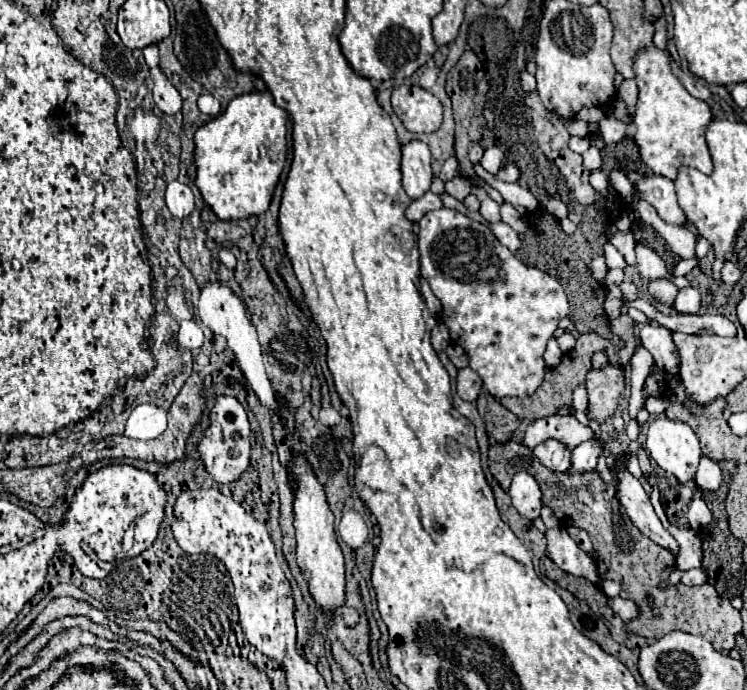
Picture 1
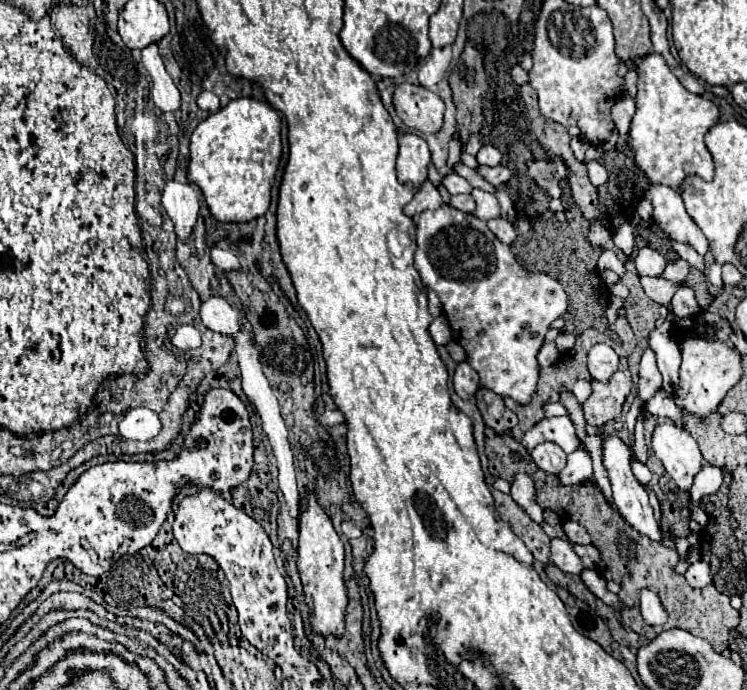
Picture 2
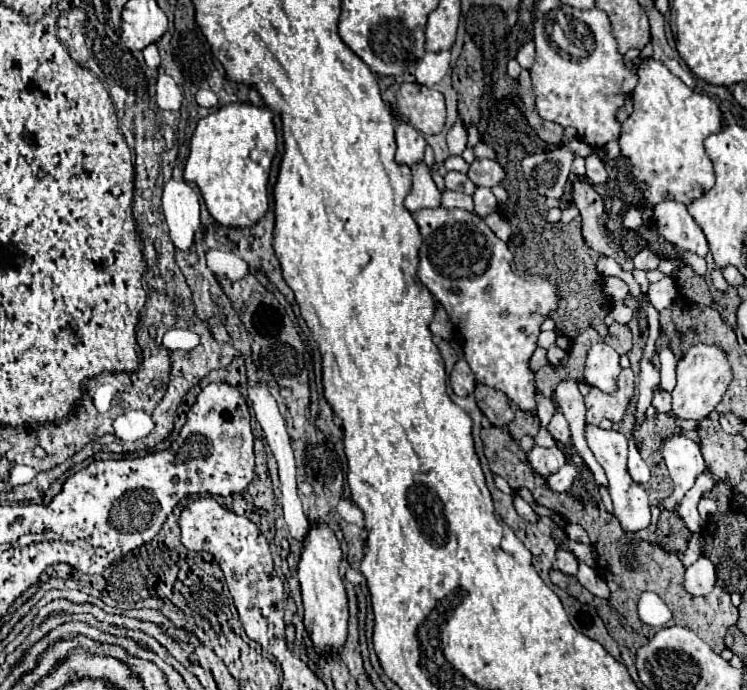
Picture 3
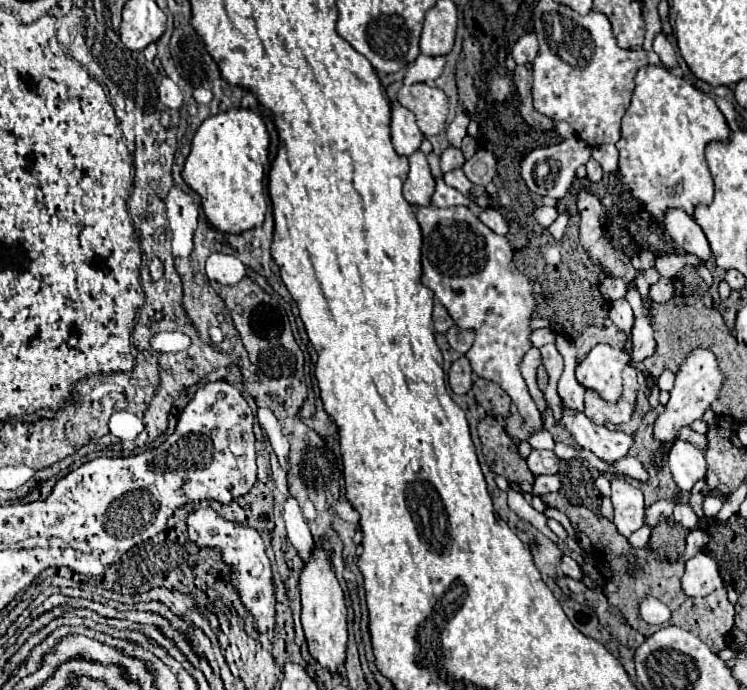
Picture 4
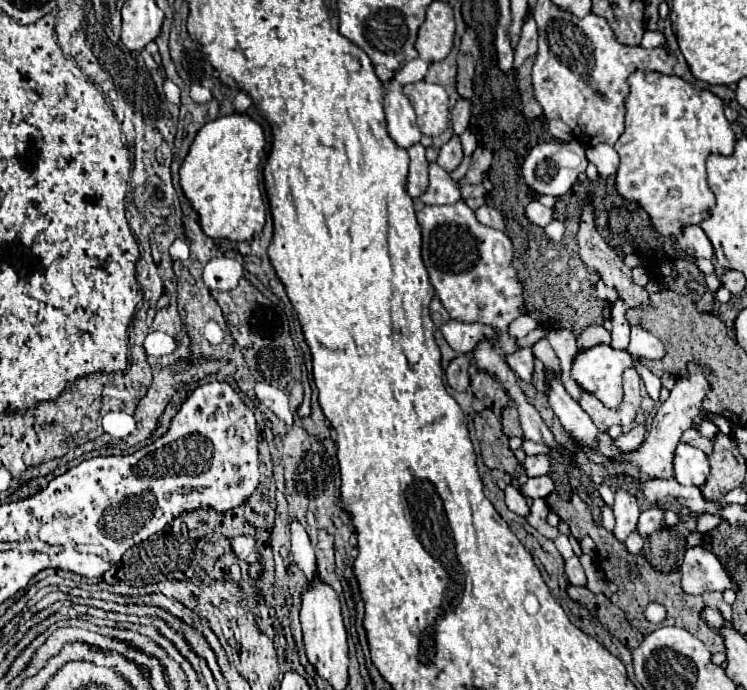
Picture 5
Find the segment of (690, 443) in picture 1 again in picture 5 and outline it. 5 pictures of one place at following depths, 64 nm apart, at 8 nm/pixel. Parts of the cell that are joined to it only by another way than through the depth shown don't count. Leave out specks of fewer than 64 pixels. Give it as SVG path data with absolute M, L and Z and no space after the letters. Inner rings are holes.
M684 442L678 444L674 452L674 478L682 486L702 486L708 478L708 458L702 450L688 446ZM650 506L648 510L644 510L640 514L640 526L638 526L638 532L644 534L644 536L650 536L652 532L656 532L662 522L664 522L664 514L666 514L666 508L664 506Z

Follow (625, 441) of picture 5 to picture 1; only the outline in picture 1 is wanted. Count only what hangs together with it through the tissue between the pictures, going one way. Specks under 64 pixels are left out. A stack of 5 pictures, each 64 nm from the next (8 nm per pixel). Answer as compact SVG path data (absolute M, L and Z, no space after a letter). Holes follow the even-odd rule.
M616 458L614 466L618 468L616 478L618 478L618 498L620 504L628 510L628 516L632 518L632 522L636 524L636 528L646 534L652 542L660 544L662 548L670 550L674 556L678 556L680 552L680 544L674 540L674 536L662 526L662 522L658 520L650 498L642 486L640 480L636 480L624 466L622 458Z

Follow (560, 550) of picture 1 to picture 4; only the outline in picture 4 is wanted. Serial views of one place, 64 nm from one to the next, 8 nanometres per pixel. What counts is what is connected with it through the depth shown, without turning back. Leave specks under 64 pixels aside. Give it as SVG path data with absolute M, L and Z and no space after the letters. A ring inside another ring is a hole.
M562 556L562 562L560 562L560 572L562 574L566 574L566 576L570 576L570 578L576 578L576 580L580 580L582 578L582 570L580 570L580 566L570 558L570 556Z

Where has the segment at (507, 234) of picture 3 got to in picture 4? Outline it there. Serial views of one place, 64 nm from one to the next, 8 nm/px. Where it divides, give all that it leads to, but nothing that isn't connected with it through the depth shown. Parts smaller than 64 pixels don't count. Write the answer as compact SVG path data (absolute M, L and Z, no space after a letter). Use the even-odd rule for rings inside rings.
M494 208L482 210L482 212L480 212L480 220L482 220L492 232L496 232L496 234L500 234L500 236L506 236L506 234L508 234L508 224L506 224L506 220L502 218L502 214L500 214L498 210L494 210Z

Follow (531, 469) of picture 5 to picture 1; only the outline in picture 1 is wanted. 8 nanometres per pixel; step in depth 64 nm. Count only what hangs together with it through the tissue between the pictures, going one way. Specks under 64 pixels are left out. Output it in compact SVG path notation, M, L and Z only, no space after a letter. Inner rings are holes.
M546 440L534 448L536 458L554 472L566 472L572 466L572 450L560 440Z

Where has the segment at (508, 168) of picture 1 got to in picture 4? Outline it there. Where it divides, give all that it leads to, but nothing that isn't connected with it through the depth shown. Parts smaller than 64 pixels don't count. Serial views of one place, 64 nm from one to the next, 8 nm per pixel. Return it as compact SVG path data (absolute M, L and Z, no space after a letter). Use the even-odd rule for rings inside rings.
M488 150L476 152L464 164L464 172L466 172L470 182L474 182L478 186L488 186L494 180L494 176L496 176L496 160L494 160L492 152Z

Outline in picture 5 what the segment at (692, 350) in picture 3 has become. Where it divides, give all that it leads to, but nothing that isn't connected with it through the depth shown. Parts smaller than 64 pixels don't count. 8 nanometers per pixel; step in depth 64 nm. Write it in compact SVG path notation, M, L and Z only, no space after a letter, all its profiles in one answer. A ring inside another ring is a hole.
M690 362L688 364L688 372L682 378L676 378L676 386L670 390L670 398L660 406L660 410L654 416L654 422L650 426L650 436L646 438L644 446L640 446L636 452L624 454L618 450L612 450L610 438L606 432L600 434L600 446L596 448L596 452L614 458L614 460L624 460L630 458L634 466L638 466L640 472L650 474L652 478L672 478L672 454L680 442L680 436L684 430L688 430L694 424L694 418L700 416L702 412L702 402L706 398L706 394L712 390L710 388L710 380L708 380L708 366L700 364L700 362Z

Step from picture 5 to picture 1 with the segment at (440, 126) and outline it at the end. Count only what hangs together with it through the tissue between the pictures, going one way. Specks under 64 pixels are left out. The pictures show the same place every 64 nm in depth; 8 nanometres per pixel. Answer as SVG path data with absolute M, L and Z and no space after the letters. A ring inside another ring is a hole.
M398 86L392 90L392 110L406 130L430 134L442 124L440 100L420 86Z

